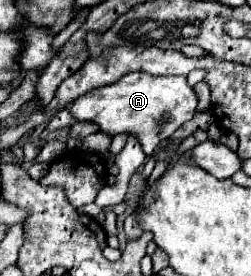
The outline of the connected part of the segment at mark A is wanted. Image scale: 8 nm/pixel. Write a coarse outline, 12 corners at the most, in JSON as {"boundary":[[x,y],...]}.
{"boundary":[[136,71],[74,99],[76,121],[150,157],[194,117],[186,77]]}

